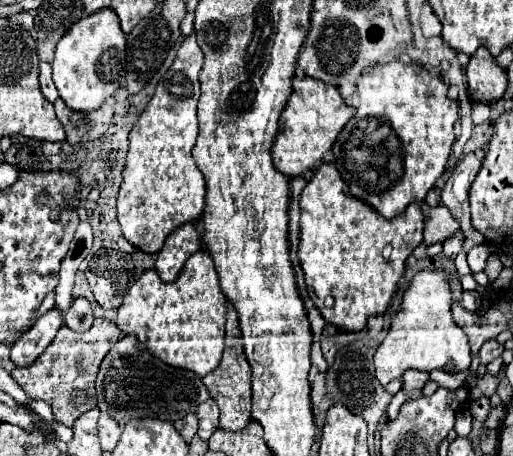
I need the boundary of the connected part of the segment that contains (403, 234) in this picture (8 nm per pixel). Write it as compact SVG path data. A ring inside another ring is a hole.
M321 164L301 192L299 238L299 260L311 300L319 308L327 296L335 298L333 308L319 308L321 316L345 332L359 332L371 316L387 312L405 262L423 240L423 214L419 204L411 204L401 216L385 220L369 204L351 196L333 164ZM385 248L393 248L391 254Z

